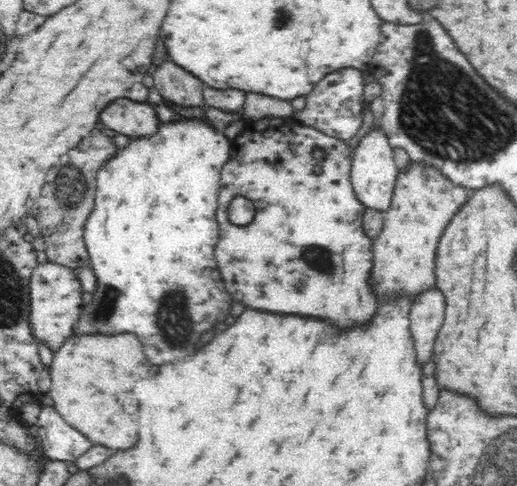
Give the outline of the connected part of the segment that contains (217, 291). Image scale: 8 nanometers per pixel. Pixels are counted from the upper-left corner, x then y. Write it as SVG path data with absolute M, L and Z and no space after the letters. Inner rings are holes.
M185 119L179 120L179 122L160 123L157 133L146 137L130 138L126 147L119 149L114 158L107 160L103 166L99 167L96 172L96 186L93 196L95 208L87 216L83 235L85 247L89 253L90 268L95 271L95 277L97 277L97 290L92 294L95 304L83 305L81 308L79 322L75 324L77 332L83 332L83 334L133 332L139 338L145 338L141 342L145 346L147 358L153 364L165 364L165 362L183 360L185 356L189 356L193 352L193 346L199 342L201 334L211 330L217 324L217 320L223 320L231 312L233 300L223 286L223 280L221 280L221 274L219 274L217 262L215 262L215 246L219 242L219 222L215 218L215 214L217 214L215 210L217 210L217 198L219 198L219 186L221 186L220 172L229 161L231 150L232 140L227 138L222 131L215 130L208 120Z

